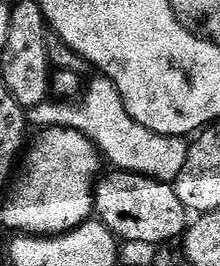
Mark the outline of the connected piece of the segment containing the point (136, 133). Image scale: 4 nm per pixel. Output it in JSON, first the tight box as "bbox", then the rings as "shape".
{"bbox":[26,76,188,183],"shape":[[[105,76],[96,77],[96,81],[88,87],[87,94],[79,102],[52,100],[26,110],[30,126],[41,131],[67,128],[80,132],[92,141],[108,166],[111,164],[111,167],[124,173],[136,173],[142,177],[174,183],[185,167],[188,142],[182,137],[154,133],[149,131],[149,127],[137,123],[137,119],[129,115],[115,84]]]}

